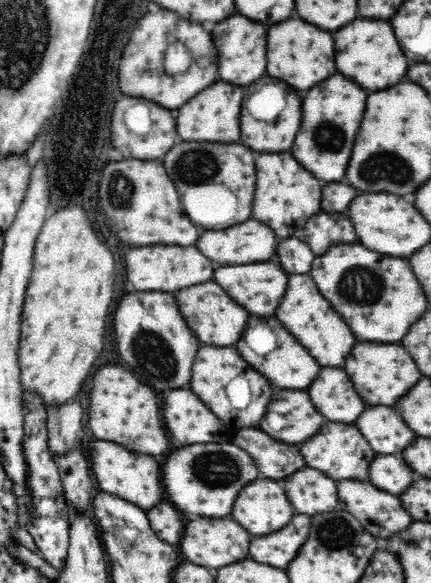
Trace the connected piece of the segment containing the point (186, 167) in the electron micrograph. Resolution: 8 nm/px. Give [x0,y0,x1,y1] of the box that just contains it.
[164,141,256,223]

